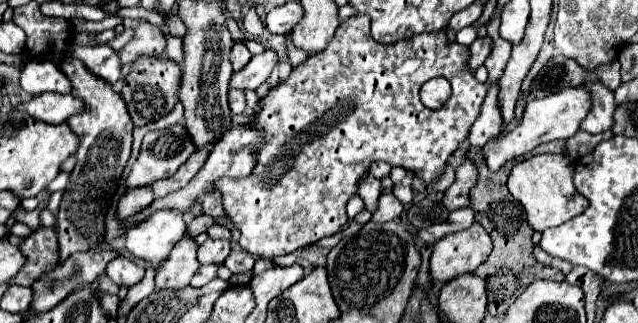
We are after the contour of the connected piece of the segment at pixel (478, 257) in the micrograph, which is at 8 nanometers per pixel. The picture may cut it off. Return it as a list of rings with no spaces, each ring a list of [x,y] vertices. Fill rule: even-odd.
[[[477,222],[465,232],[455,232],[441,238],[433,246],[431,254],[431,284],[447,284],[457,276],[475,272],[475,268],[489,258],[491,248],[493,244],[489,234]]]

